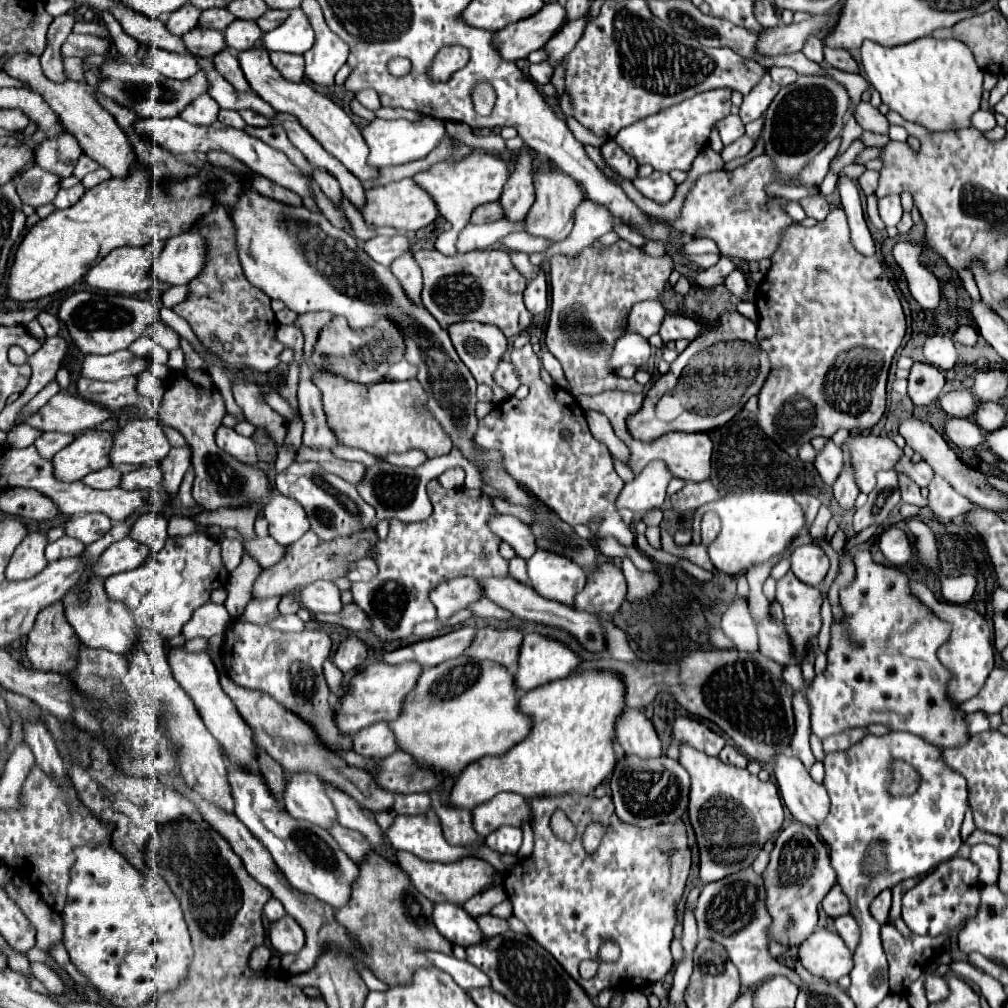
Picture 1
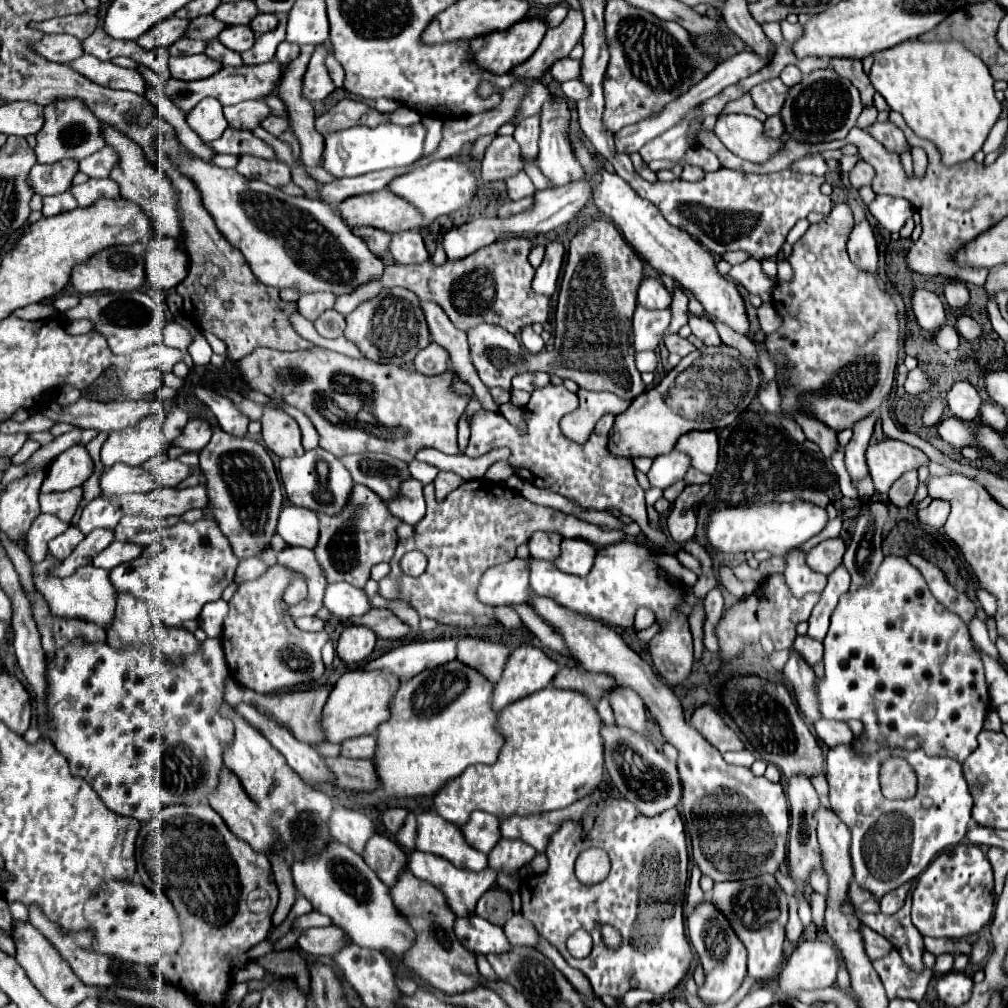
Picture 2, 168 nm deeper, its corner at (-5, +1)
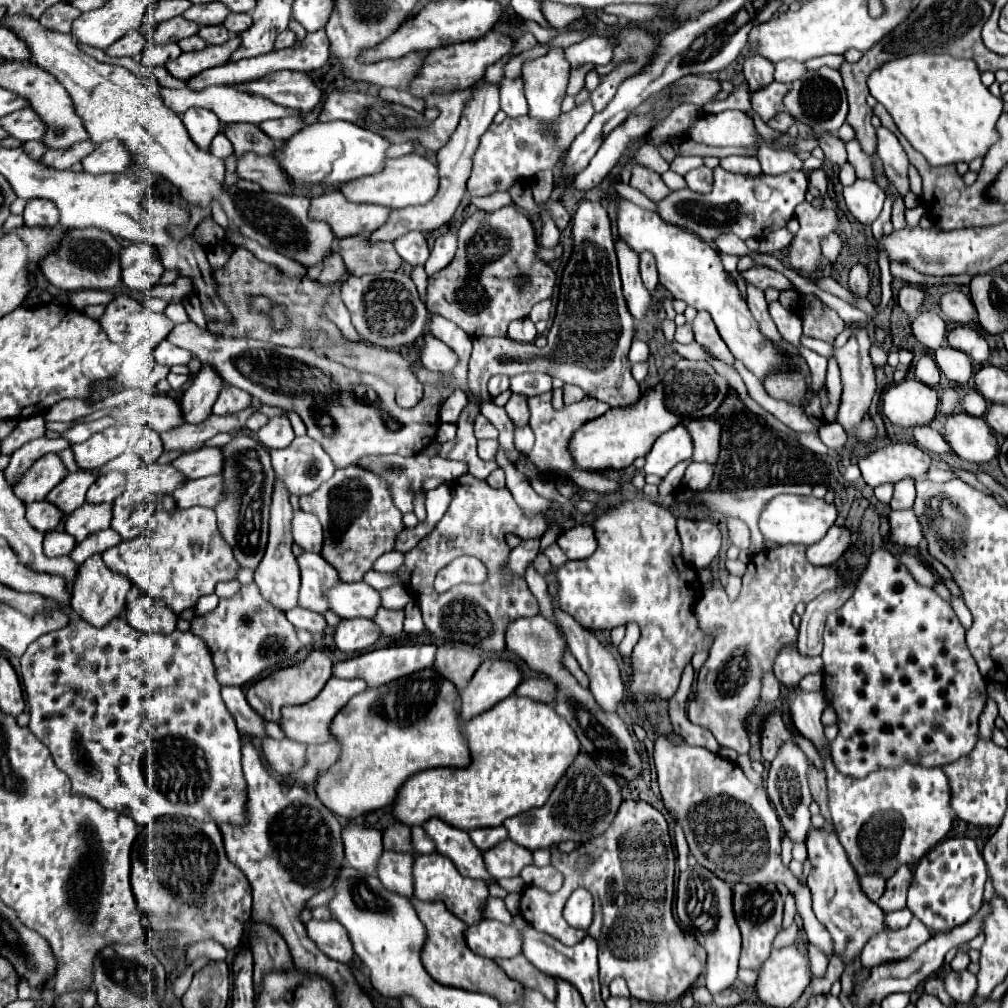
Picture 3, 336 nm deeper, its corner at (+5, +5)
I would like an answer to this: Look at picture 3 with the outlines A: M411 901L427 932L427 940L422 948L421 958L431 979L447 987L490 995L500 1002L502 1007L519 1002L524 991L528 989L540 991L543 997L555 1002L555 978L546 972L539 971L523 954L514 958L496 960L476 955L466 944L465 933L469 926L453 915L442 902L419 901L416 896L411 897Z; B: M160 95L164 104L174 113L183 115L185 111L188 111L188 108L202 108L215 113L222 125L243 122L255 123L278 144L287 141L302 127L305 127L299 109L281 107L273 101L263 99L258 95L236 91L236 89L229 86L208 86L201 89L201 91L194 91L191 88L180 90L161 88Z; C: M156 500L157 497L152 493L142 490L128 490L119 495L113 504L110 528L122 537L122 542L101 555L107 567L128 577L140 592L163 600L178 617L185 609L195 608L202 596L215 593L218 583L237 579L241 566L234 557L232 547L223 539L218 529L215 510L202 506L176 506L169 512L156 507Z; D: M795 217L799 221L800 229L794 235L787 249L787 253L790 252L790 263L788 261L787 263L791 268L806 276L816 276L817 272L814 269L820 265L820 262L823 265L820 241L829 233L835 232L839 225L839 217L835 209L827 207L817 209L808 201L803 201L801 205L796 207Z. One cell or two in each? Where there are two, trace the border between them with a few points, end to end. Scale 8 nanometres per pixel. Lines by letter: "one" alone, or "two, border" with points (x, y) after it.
A: two, border (495, 960), (507, 974), (517, 980), (525, 989)
B: two, border (300, 116), (291, 115), (271, 118), (258, 124)
C: two, border (156, 507), (140, 534), (134, 538), (122, 540)
D: one

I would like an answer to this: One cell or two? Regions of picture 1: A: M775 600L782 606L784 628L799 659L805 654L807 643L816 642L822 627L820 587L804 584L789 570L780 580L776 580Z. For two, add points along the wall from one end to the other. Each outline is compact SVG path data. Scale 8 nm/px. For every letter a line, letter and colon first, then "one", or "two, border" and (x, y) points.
A: one

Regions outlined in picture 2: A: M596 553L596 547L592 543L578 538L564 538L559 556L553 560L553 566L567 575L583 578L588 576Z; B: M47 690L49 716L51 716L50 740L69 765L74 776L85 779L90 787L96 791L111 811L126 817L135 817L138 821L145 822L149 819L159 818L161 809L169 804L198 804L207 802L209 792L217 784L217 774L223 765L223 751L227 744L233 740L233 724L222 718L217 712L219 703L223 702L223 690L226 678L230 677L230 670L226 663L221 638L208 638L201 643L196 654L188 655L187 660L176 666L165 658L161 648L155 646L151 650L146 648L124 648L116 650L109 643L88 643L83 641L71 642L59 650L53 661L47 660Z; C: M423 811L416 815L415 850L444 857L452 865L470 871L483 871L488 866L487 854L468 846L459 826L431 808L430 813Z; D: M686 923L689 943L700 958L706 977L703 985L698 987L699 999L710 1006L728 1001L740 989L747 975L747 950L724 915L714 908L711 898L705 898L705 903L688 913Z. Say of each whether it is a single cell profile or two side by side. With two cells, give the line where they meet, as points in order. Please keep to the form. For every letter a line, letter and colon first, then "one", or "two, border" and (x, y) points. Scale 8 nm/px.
A: one
B: one
C: one
D: one

